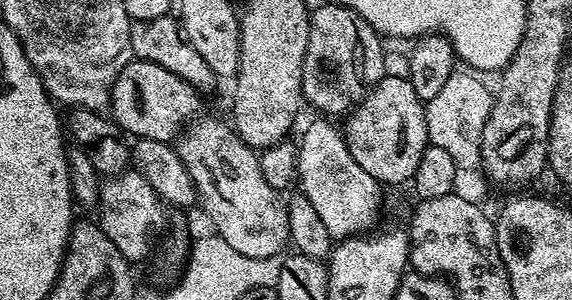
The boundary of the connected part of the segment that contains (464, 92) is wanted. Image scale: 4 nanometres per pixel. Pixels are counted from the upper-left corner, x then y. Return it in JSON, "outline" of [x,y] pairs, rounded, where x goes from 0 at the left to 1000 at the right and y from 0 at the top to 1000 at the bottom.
{"outline":[[[806,243],[787,250],[783,270],[776,270],[776,287],[769,293],[769,310],[762,310],[762,323],[755,323],[743,347],[750,473],[757,487],[778,497],[808,577],[825,567],[827,557],[834,560],[841,547],[839,470],[846,443],[846,417],[864,347],[858,293],[855,303],[836,267],[841,260],[834,247],[815,247],[822,250],[806,250]]]}

